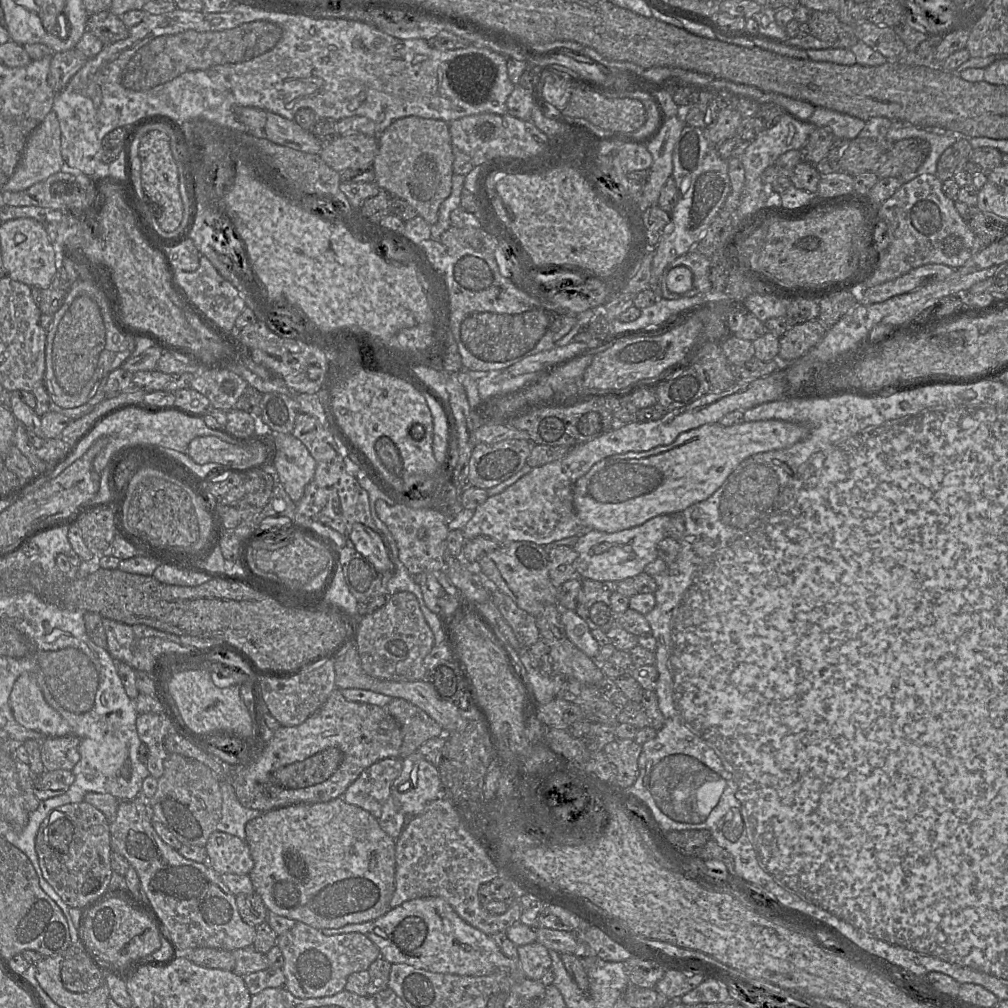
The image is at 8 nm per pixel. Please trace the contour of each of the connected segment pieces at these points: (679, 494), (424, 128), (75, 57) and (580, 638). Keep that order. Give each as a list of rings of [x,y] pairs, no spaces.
[[[782,420],[741,422],[731,426],[720,423],[704,424],[681,433],[669,445],[657,446],[644,452],[613,455],[596,463],[574,486],[573,501],[579,518],[592,529],[614,533],[642,525],[656,516],[682,513],[689,506],[708,499],[746,458],[772,450],[788,448],[808,435],[808,428]]]
[[[408,116],[394,121],[376,138],[375,182],[391,196],[407,201],[429,225],[434,225],[442,202],[452,191],[454,154],[449,124],[442,120]]]
[[[76,47],[52,55],[48,83],[54,94],[61,92],[87,62],[87,56]]]
[[[561,609],[561,623],[566,637],[589,658],[594,659],[600,646],[591,634],[591,629],[575,611]]]

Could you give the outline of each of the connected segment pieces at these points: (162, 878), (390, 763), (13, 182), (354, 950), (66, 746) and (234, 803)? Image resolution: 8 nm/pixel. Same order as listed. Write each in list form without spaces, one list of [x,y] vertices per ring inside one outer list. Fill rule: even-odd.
[[[142,795],[133,800],[120,801],[116,818],[110,822],[110,835],[112,851],[121,854],[136,870],[149,904],[161,920],[179,954],[197,948],[215,948],[233,952],[253,946],[255,926],[243,921],[235,895],[208,864],[186,859],[161,839],[152,825],[148,800]]]
[[[385,758],[366,768],[359,777],[349,785],[342,795],[347,803],[360,807],[372,814],[382,830],[394,840],[397,840],[405,826],[406,815],[392,795],[393,781],[402,771],[403,759]]]
[[[54,111],[32,131],[21,159],[3,189],[19,192],[66,169],[61,155],[61,130]]]
[[[302,922],[278,936],[286,978],[284,987],[298,998],[320,998],[333,996],[345,989],[349,975],[368,970],[381,954],[379,948],[364,934],[353,932],[326,936],[321,930]]]
[[[75,735],[47,737],[41,741],[40,754],[45,770],[72,770],[80,759],[80,742]]]
[[[220,780],[222,793],[222,813],[217,829],[245,840],[246,824],[259,817],[263,812],[244,807],[238,800],[233,785],[229,780]]]

